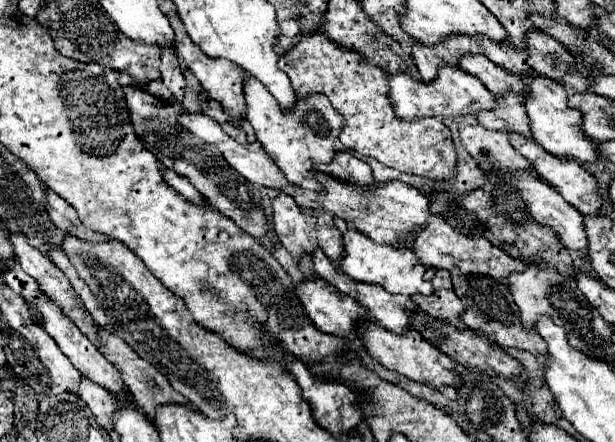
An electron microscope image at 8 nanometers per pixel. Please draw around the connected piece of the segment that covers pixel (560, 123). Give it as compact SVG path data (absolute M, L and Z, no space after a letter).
M521 76L521 80L527 86L527 94L521 98L529 116L533 140L555 156L577 158L581 162L595 162L599 156L597 146L593 144L593 140L587 140L581 128L581 114L577 110L567 108L567 90L545 76Z

